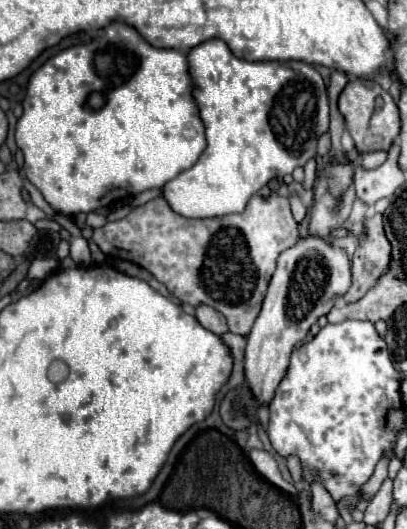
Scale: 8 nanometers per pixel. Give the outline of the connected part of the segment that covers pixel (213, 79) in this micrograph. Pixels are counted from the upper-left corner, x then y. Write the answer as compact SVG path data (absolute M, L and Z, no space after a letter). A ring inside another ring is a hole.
M211 39L211 41L205 41L197 47L191 49L189 53L189 71L191 71L191 77L195 81L195 99L197 99L197 105L199 105L199 111L201 111L201 119L205 123L205 135L207 135L207 149L203 151L203 155L199 157L199 161L179 173L173 181L169 181L165 187L163 187L163 195L165 199L169 201L171 209L177 211L179 215L183 217L221 217L221 215L229 215L229 213L241 213L249 201L249 197L253 193L257 193L261 187L265 187L271 179L277 179L277 177L285 177L285 175L291 175L295 167L303 167L309 159L317 157L317 139L329 131L329 99L327 99L327 87L325 87L325 81L323 77L319 75L319 71L313 67L313 65L307 65L303 61L259 61L259 63L249 63L249 61L243 61L243 59L237 59L225 41L221 39Z

